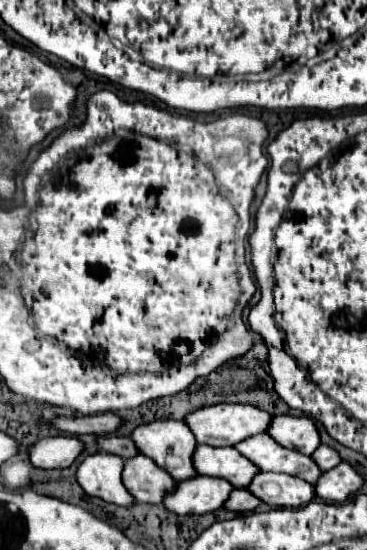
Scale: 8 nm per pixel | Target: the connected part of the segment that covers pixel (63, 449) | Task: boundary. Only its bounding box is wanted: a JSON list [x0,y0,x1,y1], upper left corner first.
[29,436,83,468]

